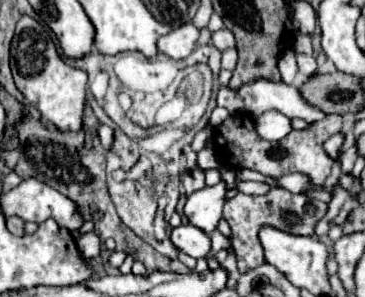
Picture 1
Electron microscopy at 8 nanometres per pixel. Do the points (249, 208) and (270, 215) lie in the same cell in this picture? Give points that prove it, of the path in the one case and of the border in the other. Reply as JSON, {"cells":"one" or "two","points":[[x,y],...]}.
{"cells":"one","points":[[260,207]]}

